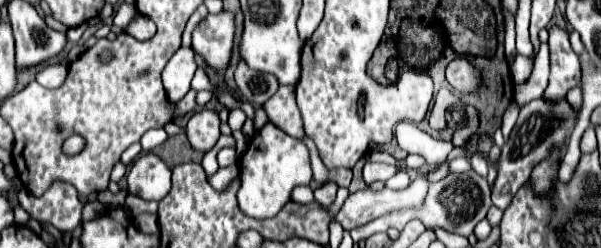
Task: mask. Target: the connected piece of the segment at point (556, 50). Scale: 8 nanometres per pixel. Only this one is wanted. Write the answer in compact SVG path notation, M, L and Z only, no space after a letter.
M558 25L548 29L548 47L550 47L550 83L544 91L546 99L562 99L568 89L580 85L582 69L580 59L570 47L568 31Z

